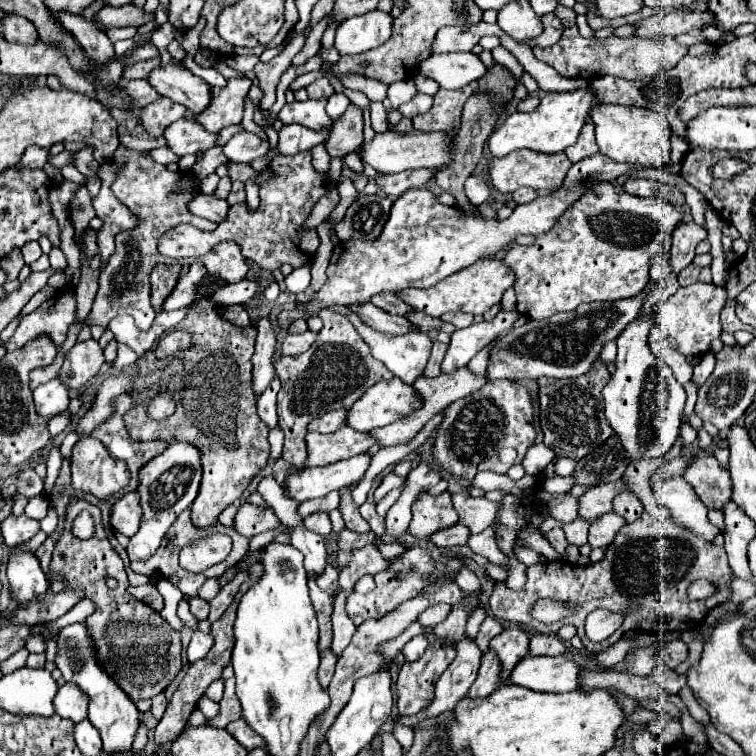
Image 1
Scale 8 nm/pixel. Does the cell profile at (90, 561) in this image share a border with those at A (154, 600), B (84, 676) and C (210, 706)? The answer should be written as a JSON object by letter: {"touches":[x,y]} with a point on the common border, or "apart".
{"A":{"touches":[141,601]},"B":{"touches":[103,666]},"C":"apart"}

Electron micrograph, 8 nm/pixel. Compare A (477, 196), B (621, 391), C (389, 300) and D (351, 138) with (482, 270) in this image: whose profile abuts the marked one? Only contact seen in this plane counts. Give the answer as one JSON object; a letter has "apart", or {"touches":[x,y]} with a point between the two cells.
{"A":"apart","B":"apart","C":{"touches":[403,300]},"D":"apart"}

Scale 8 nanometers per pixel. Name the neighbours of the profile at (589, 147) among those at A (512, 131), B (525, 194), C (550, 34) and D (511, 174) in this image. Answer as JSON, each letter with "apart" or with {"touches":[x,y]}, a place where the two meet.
{"A":{"touches":[578,134]},"B":"apart","C":"apart","D":{"touches":[568,157]}}

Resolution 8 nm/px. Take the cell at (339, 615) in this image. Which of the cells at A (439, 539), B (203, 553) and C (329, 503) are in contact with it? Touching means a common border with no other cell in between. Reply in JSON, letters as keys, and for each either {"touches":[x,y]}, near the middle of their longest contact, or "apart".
{"A":"apart","B":"apart","C":"apart"}

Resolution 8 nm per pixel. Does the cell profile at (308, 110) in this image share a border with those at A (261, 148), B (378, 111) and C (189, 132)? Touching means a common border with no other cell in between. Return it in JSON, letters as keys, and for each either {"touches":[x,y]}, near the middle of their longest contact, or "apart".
{"A":"apart","B":"apart","C":"apart"}

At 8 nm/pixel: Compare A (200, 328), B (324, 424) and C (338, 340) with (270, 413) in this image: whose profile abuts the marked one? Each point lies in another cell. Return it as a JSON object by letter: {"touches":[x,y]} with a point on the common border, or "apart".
{"A":{"touches":[258,414]},"B":"apart","C":{"touches":[277,396]}}

